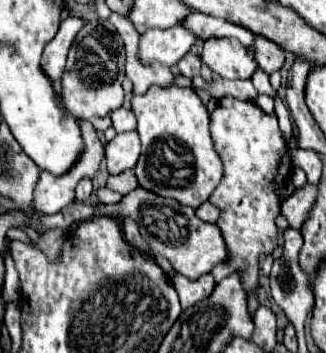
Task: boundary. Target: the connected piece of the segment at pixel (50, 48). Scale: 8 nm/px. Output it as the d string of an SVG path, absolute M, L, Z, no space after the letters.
M67 17L57 35L45 45L45 51L43 51L43 57L41 57L41 65L43 65L43 71L47 73L49 81L53 83L53 89L55 93L59 93L59 79L61 79L61 73L65 69L65 57L67 57L67 51L77 35L77 31L83 27L83 21L77 19L77 17Z

